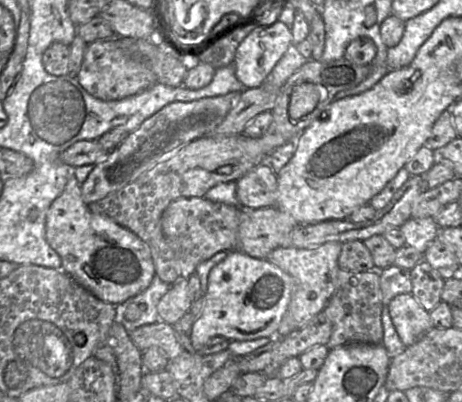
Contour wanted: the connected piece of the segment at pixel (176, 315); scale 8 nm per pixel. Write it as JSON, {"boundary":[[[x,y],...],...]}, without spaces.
{"boundary":[[[179,278],[157,305],[160,321],[170,325],[175,324],[190,309],[193,301],[188,289],[188,279]]]}

